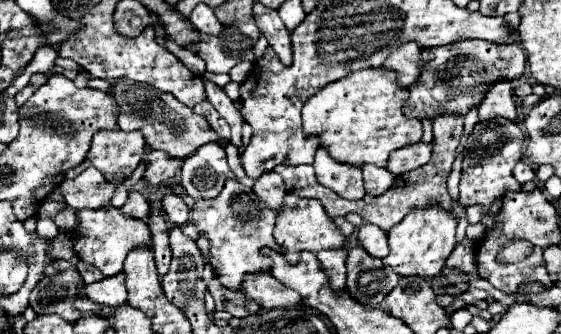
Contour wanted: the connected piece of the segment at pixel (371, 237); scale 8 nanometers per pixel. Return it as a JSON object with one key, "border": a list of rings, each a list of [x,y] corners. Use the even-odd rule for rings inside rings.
{"border":[[[364,224],[360,228],[358,242],[360,242],[362,248],[366,248],[368,254],[372,254],[376,258],[388,256],[388,238],[386,238],[386,232],[376,228],[374,224]]]}

